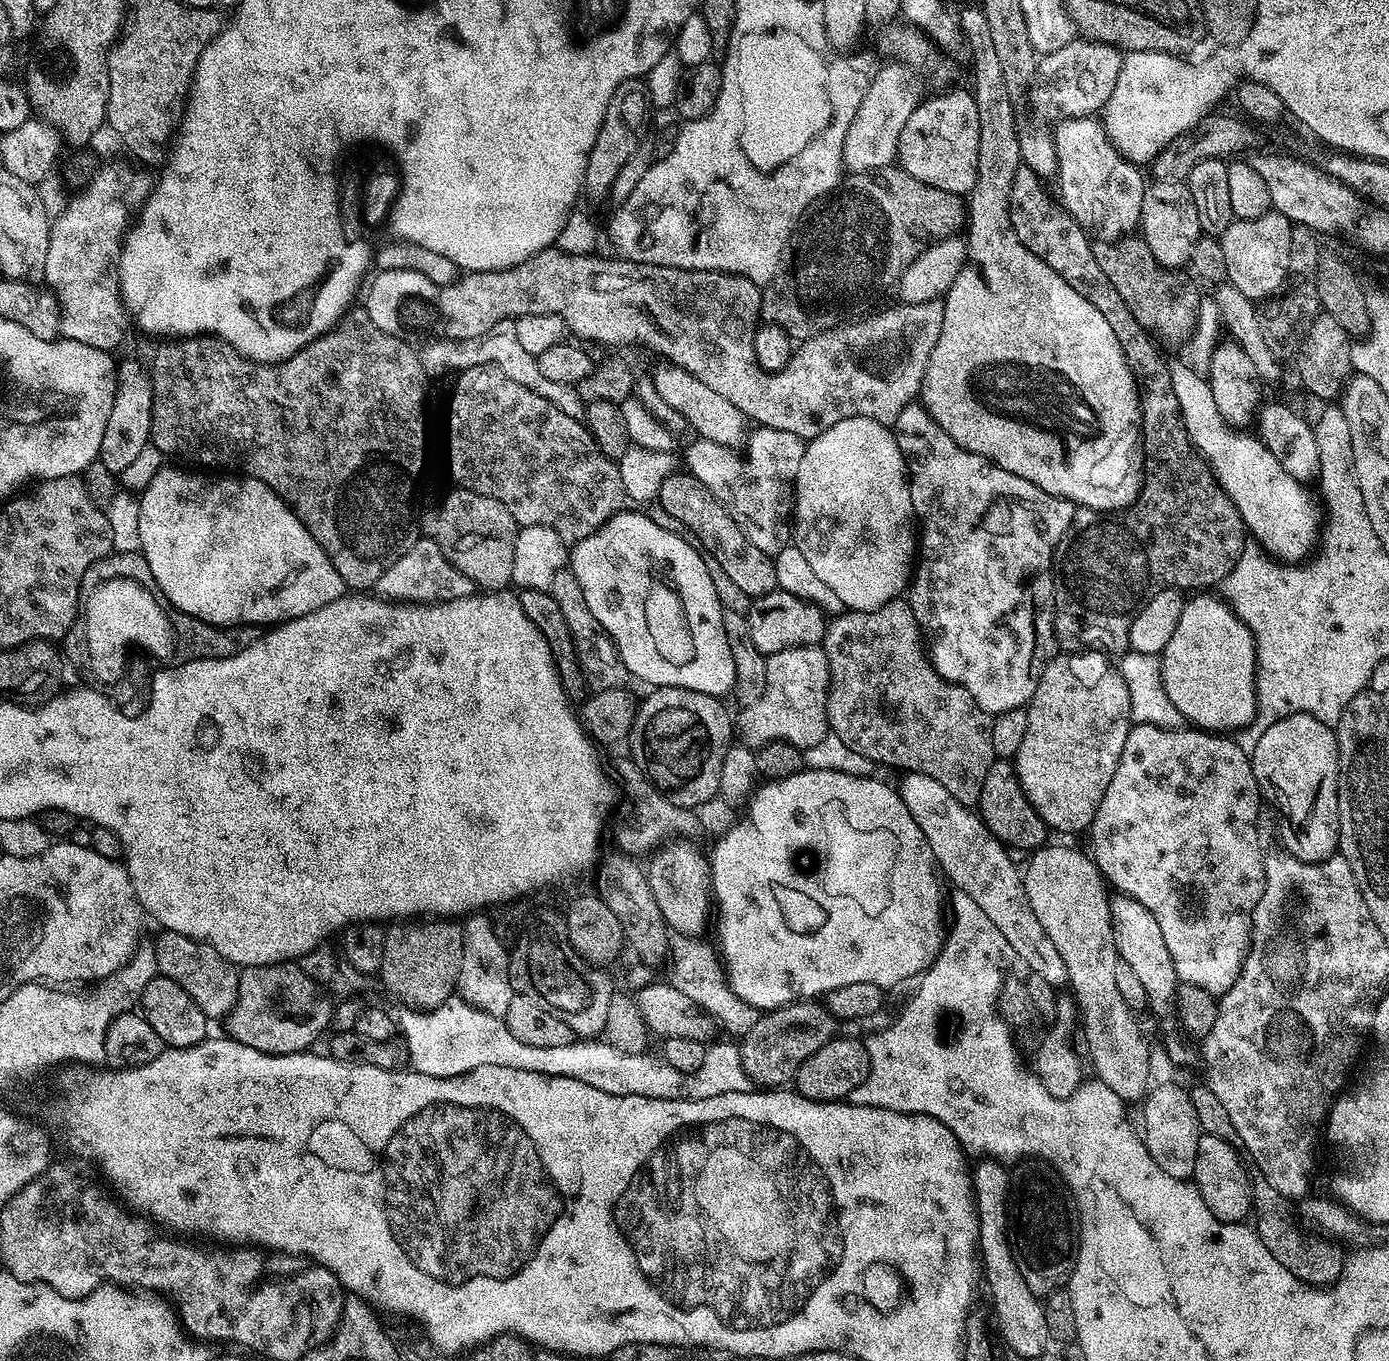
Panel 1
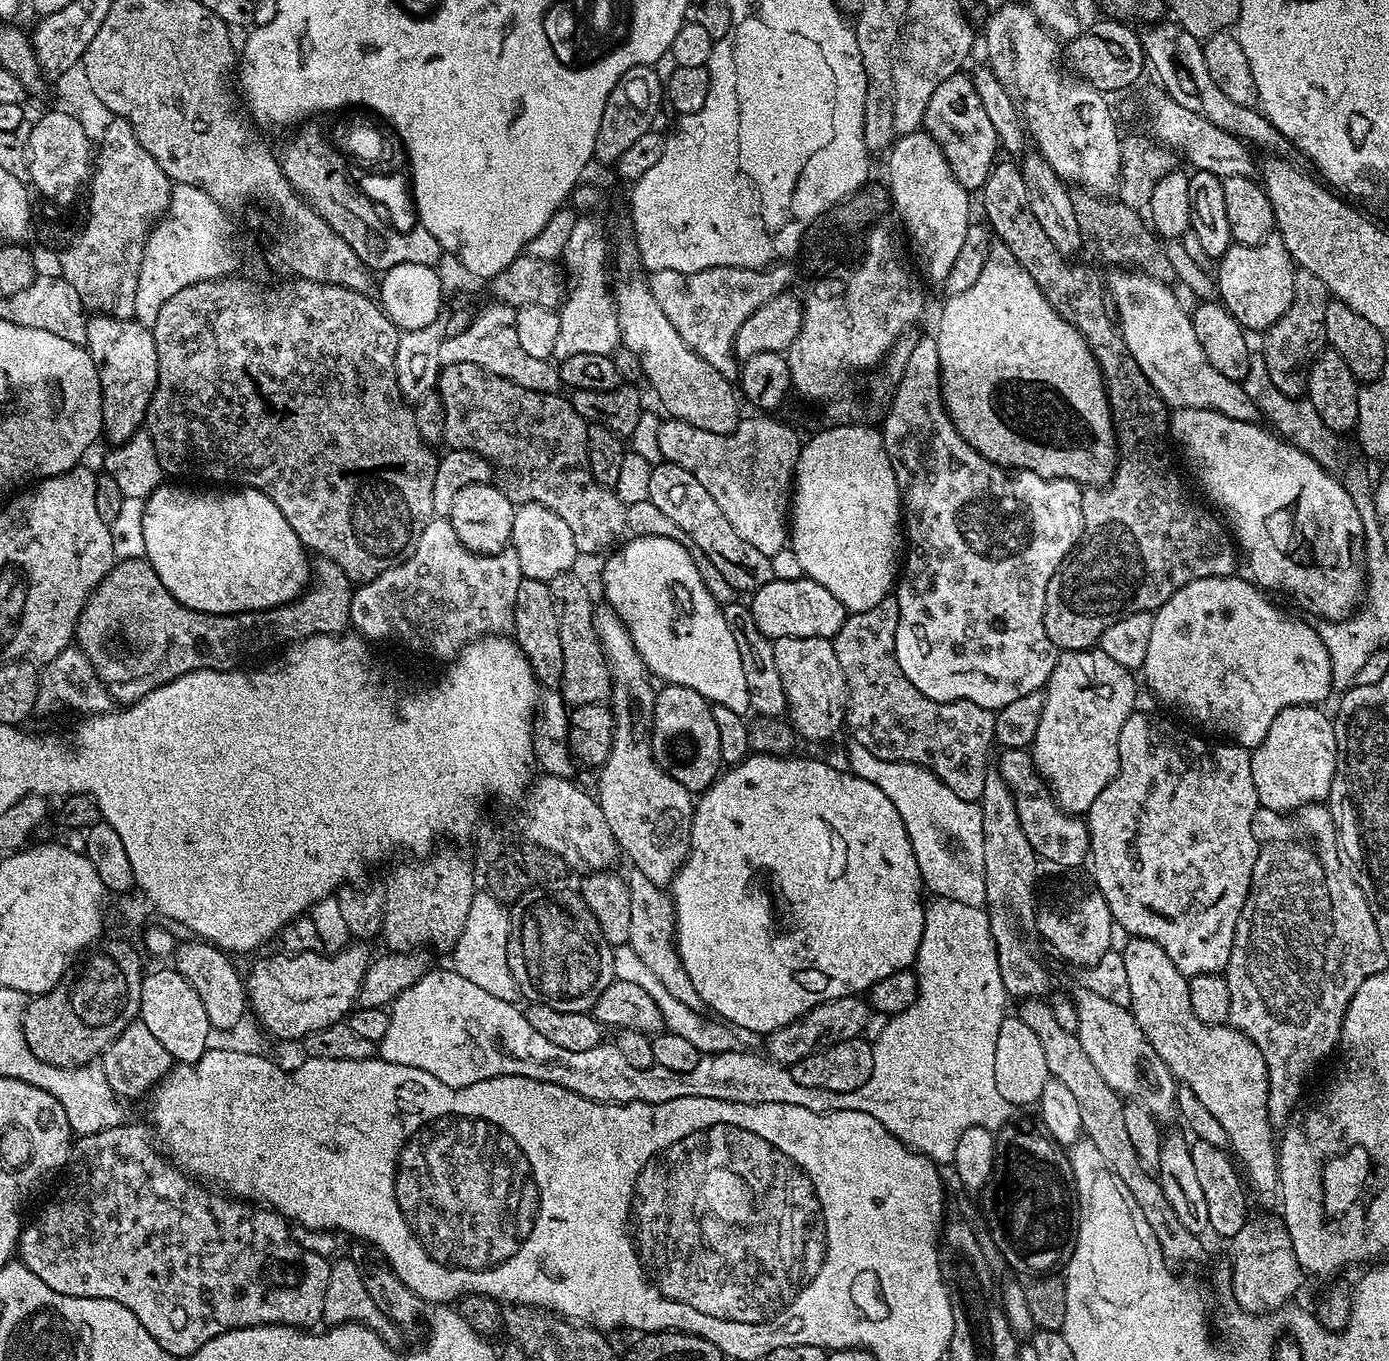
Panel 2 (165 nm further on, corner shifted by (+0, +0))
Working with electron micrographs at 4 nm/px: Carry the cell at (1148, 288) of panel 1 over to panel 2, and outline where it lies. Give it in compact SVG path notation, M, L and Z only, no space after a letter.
M1076 190L1071 195L1074 218L1078 218L1080 238L1085 249L1089 248L1098 259L1114 264L1110 266L1139 270L1154 280L1163 282L1176 280L1174 268L1170 266L1170 261L1164 253L1164 246L1150 227L1149 221L1137 209L1119 202L1111 204L1108 201L1111 199L1101 198L1094 192Z

